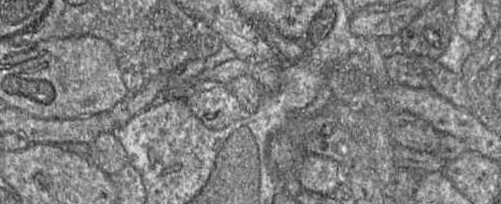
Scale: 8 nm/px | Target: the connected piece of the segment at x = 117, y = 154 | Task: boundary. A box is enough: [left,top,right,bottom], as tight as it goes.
[90,132,128,175]

